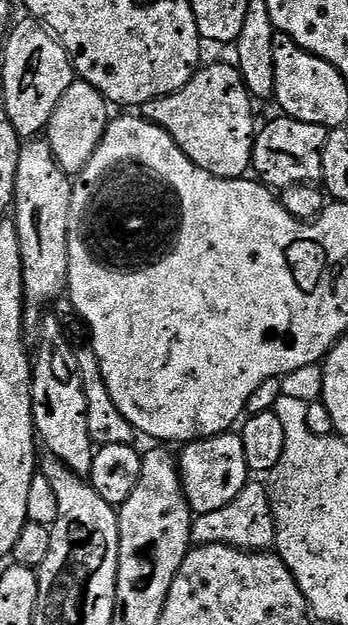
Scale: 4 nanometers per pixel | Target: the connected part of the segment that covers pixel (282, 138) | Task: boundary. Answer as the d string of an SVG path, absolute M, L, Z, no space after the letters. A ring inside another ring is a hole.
M283 114L261 127L252 142L252 168L261 184L279 190L299 184L319 185L323 181L322 150L329 129L314 126L314 122L298 122Z

